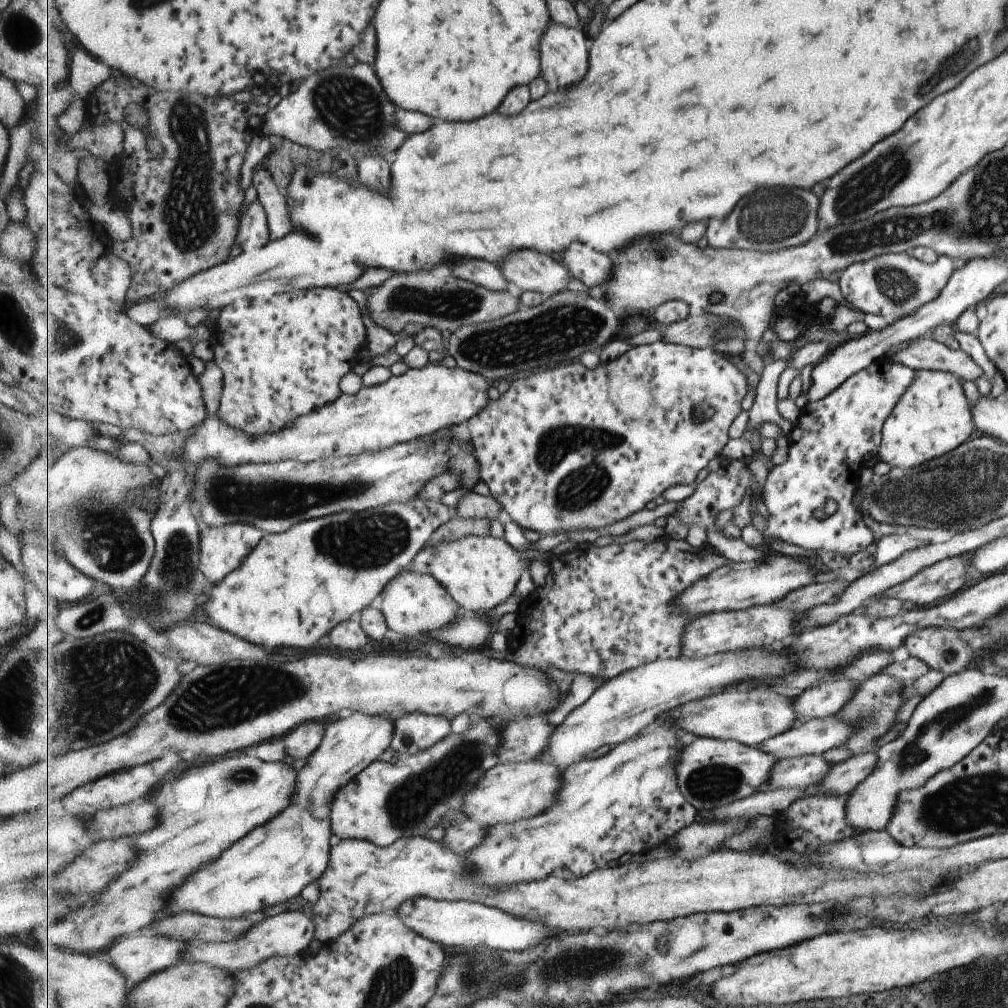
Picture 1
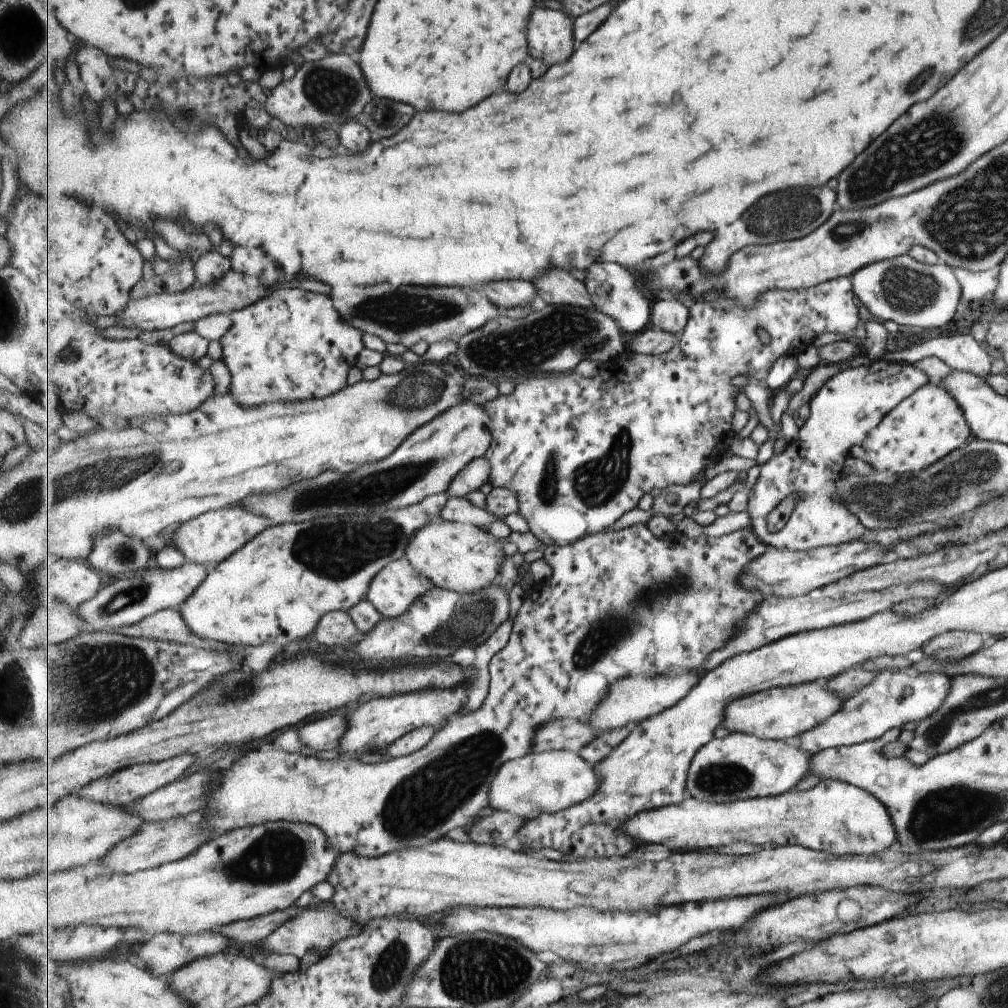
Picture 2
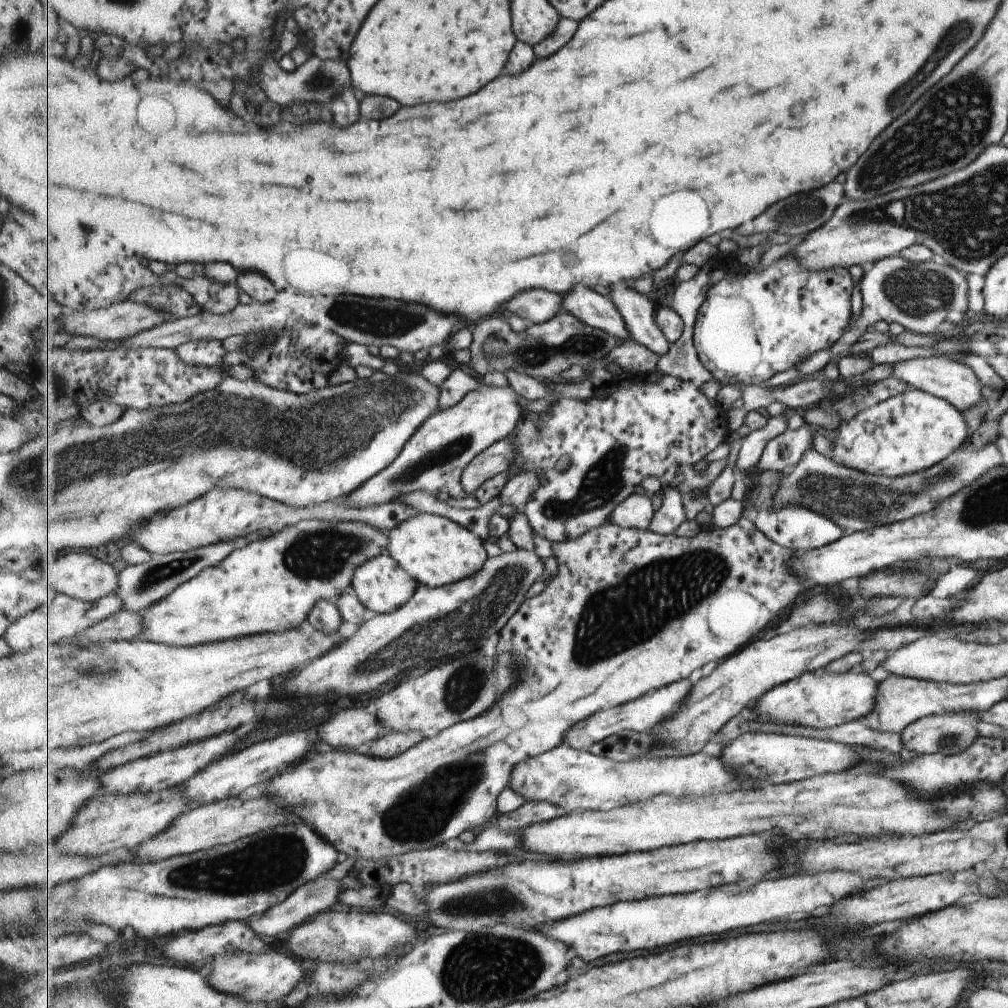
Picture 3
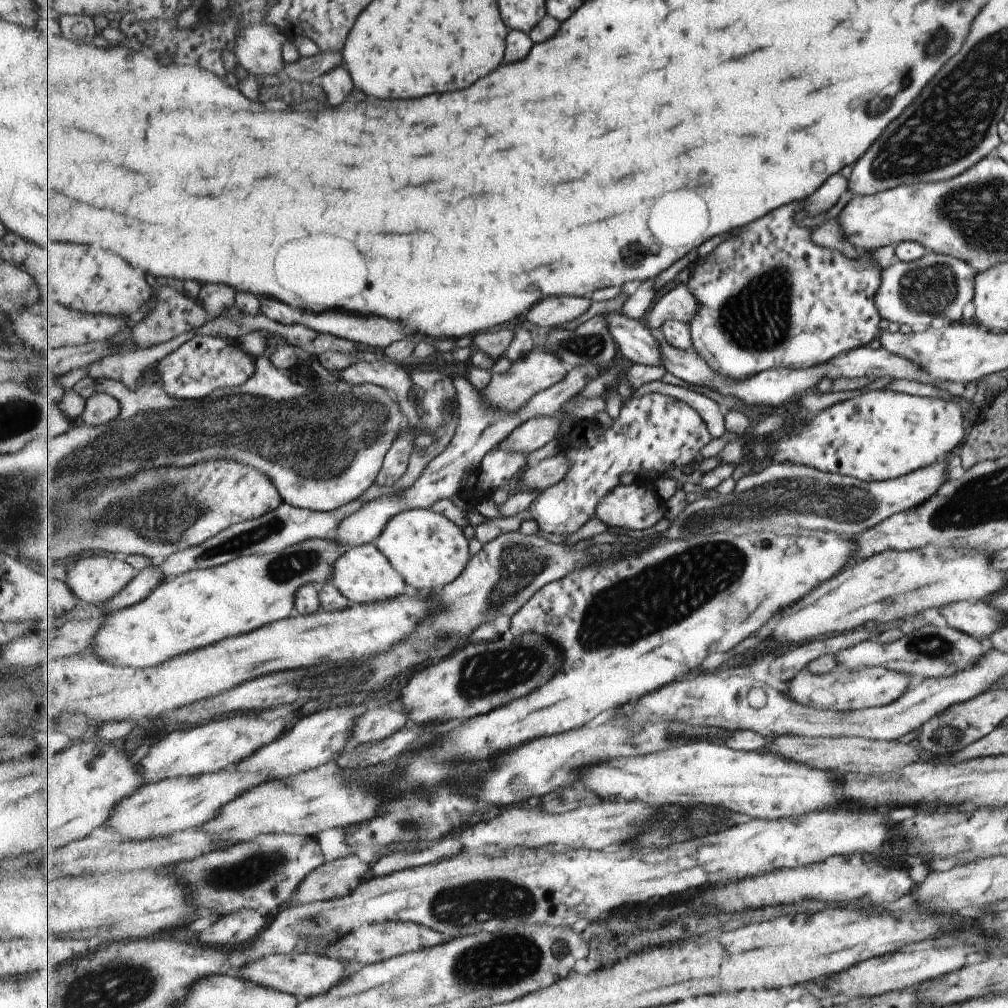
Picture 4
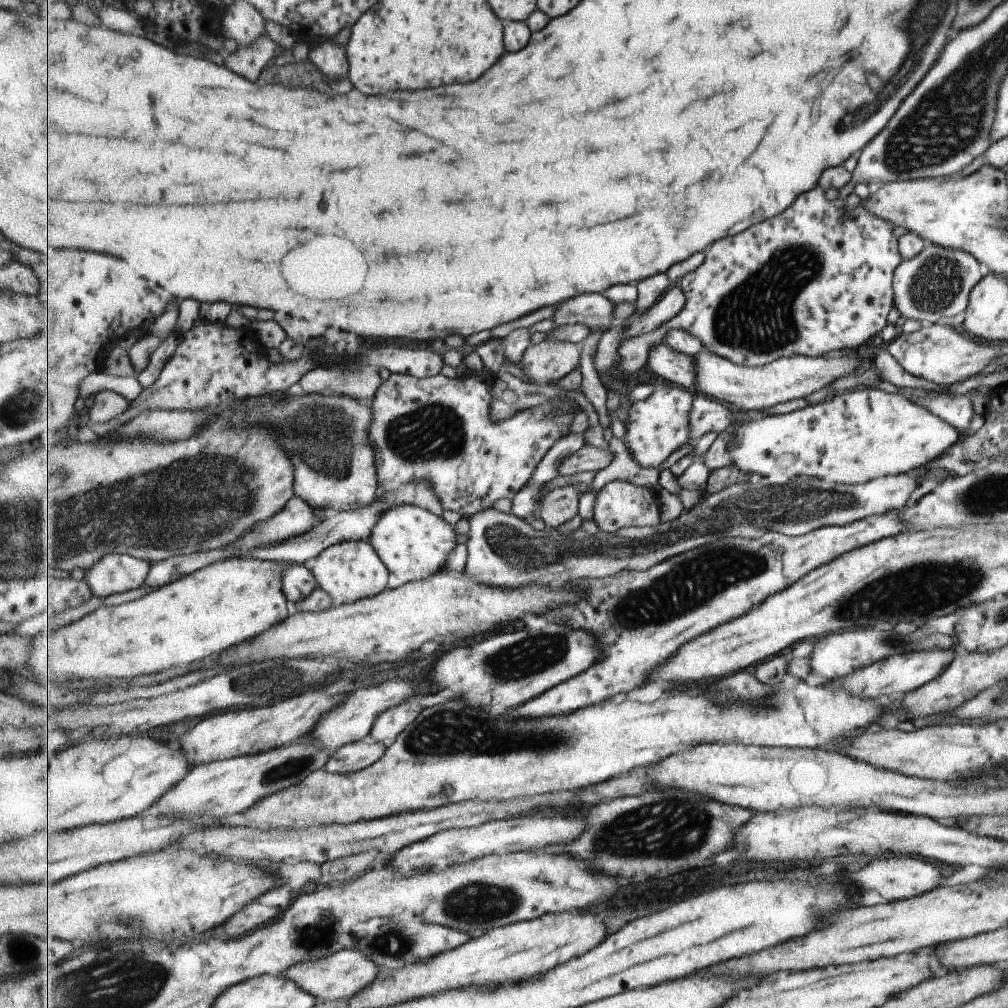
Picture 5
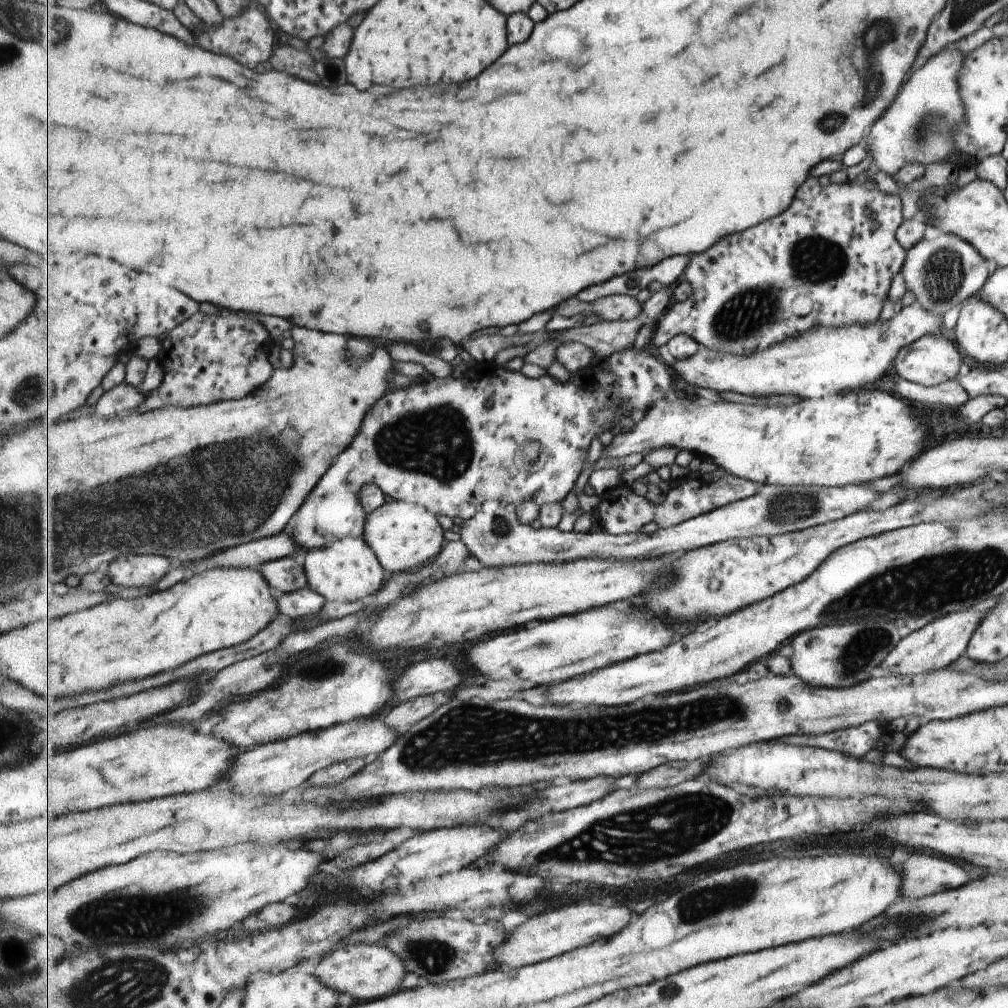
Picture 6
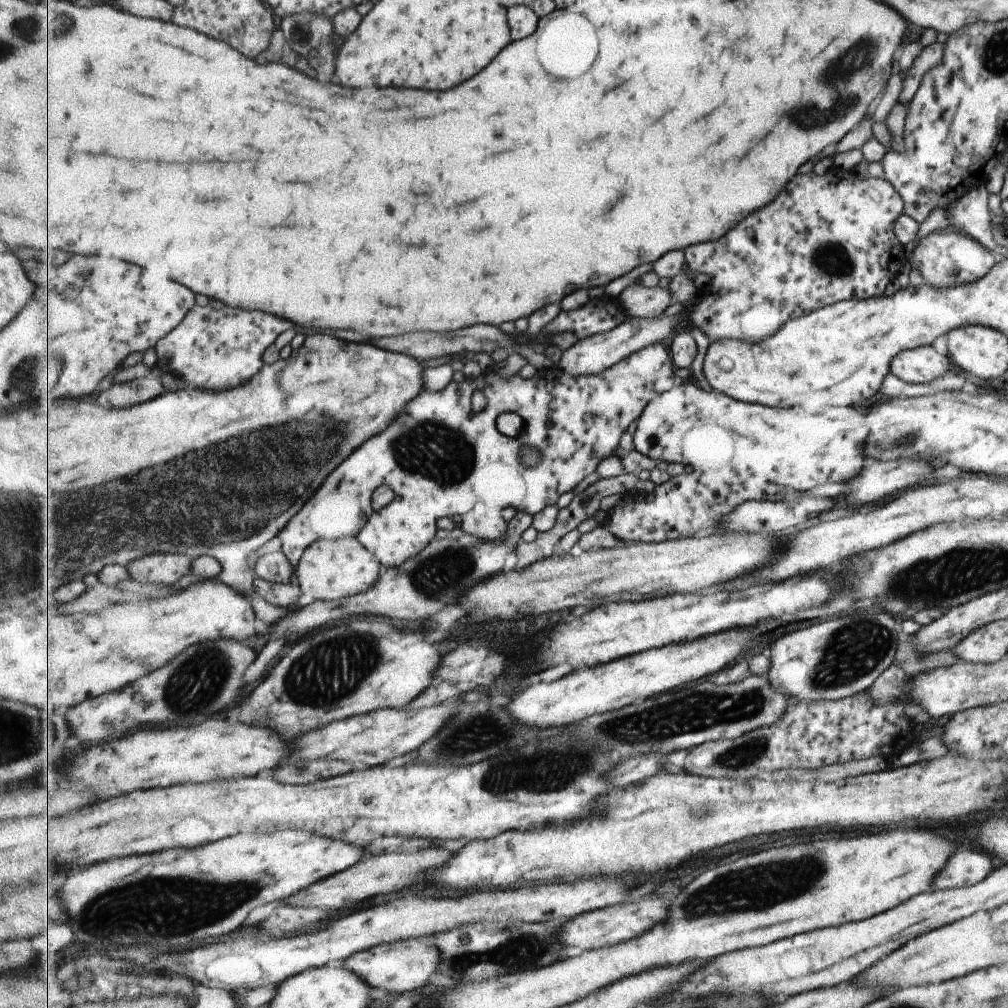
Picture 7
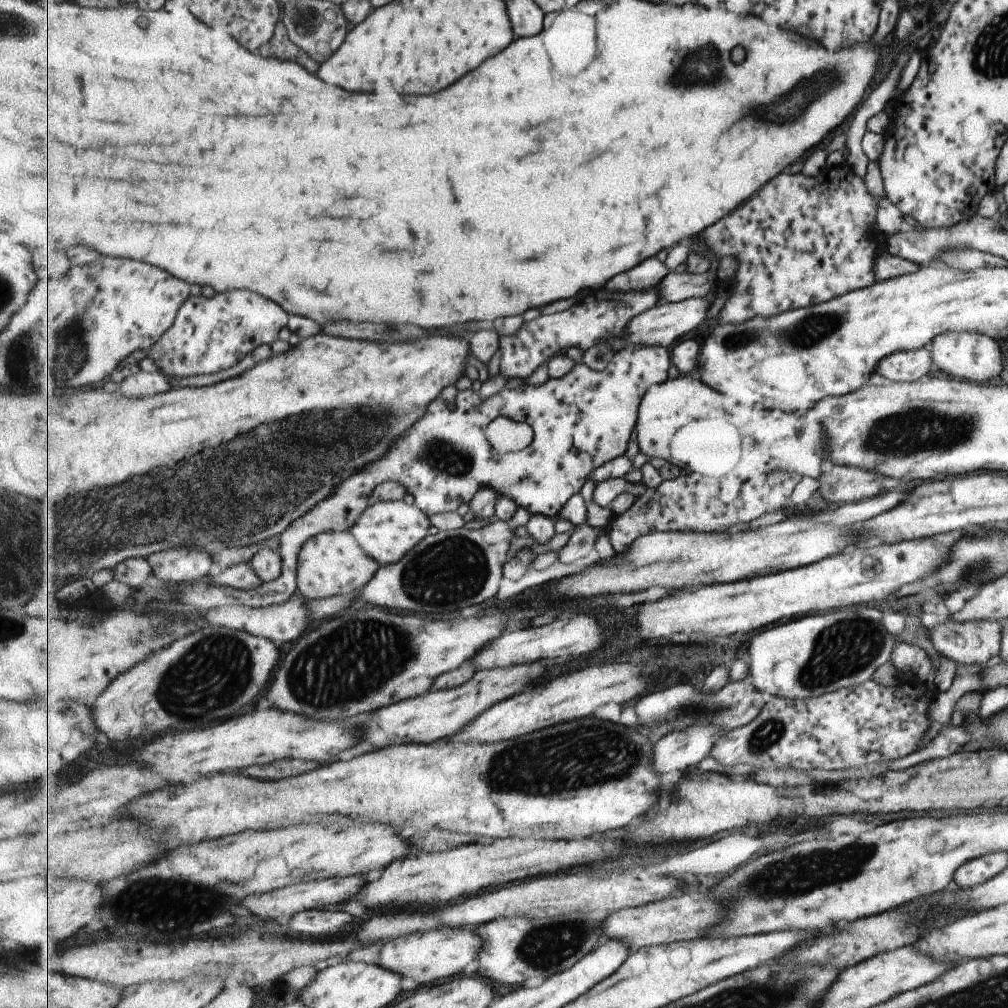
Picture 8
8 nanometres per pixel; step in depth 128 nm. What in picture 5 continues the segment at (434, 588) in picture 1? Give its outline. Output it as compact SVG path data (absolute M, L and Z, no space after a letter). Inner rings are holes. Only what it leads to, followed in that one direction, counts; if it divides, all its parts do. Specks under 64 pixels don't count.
M369 540L347 541L330 546L321 554L310 558L304 565L316 576L318 586L332 594L335 607L337 603L342 605L374 597L389 586L390 570Z

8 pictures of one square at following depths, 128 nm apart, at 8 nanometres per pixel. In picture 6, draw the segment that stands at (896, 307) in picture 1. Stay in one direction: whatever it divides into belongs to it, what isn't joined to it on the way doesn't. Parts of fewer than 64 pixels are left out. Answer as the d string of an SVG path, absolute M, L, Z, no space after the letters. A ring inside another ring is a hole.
M942 232L935 238L922 238L907 249L900 272L905 288L913 294L916 304L935 315L943 315L957 304L963 304L987 279L985 259L968 242Z

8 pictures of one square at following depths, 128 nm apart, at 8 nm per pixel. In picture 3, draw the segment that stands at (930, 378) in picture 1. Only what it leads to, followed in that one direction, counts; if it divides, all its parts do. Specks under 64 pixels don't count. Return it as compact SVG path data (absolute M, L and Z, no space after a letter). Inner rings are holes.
M909 388L873 406L869 404L849 422L839 423L825 436L833 443L835 464L871 476L896 478L934 466L951 452L962 448L968 434L963 416L949 402Z

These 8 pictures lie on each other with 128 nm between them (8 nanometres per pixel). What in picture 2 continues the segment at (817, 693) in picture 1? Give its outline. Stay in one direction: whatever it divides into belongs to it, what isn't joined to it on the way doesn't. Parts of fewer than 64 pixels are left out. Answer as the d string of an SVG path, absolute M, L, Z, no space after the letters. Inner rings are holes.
M853 666L852 669L845 670L835 678L829 679L829 682L825 684L825 690L837 694L841 700L848 700L855 692L865 688L879 672L879 670L869 671Z

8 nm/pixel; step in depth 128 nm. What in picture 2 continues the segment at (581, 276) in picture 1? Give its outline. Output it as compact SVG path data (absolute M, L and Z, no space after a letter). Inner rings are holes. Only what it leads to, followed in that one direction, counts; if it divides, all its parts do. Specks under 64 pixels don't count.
M595 262L585 270L585 274L587 274L585 284L589 288L595 309L615 319L623 331L639 335L640 328L647 326L649 320L651 322L654 304L649 304L649 300L637 288L636 272L623 268L621 264Z

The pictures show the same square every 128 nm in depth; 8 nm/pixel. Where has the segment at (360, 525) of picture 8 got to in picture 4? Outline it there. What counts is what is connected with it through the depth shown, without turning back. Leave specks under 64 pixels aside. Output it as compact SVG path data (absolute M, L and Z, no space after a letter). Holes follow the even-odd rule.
M423 508L410 509L395 516L377 540L376 547L403 576L410 592L443 589L461 577L472 558L463 528L435 510Z

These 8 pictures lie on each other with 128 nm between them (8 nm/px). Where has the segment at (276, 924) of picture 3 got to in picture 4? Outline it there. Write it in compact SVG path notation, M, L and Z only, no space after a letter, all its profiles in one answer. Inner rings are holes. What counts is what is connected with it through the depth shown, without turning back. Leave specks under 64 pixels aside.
M351 856L351 860L327 862L313 870L313 873L301 882L295 896L295 904L311 904L311 902L345 898L353 894L359 884L371 878L370 864L363 862L357 856Z

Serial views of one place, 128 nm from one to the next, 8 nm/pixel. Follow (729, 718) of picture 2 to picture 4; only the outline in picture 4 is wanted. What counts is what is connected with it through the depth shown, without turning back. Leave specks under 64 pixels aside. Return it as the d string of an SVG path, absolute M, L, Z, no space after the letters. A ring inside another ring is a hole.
M867 666L857 671L845 670L835 667L827 674L811 674L807 668L803 668L795 679L788 682L786 691L789 698L793 698L799 704L805 704L817 710L837 710L847 712L847 710L862 710L869 706L884 706L894 702L900 694L907 690L909 684L909 674L901 674L889 668L881 666Z

